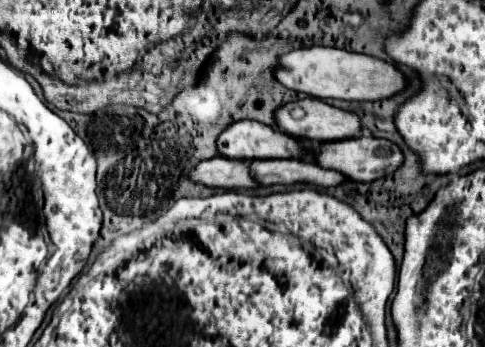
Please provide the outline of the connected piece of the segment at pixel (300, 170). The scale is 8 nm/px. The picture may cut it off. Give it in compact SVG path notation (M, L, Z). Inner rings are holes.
M286 158L286 160L250 160L248 162L250 176L262 184L296 184L296 182L310 182L316 186L336 186L342 182L344 176L336 174L334 170L324 170L308 160Z

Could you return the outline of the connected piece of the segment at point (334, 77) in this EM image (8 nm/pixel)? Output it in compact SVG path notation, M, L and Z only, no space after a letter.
M312 46L296 48L282 54L276 60L274 78L296 92L304 92L314 98L340 98L340 100L380 100L396 94L404 88L404 76L394 64L382 62L378 58L356 54L340 48Z

